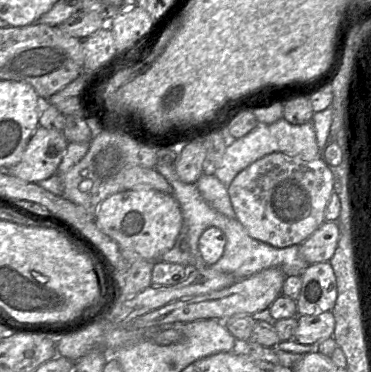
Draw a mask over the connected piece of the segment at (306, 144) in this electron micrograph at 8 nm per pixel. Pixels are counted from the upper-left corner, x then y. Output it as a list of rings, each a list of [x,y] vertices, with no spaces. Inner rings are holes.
[[[284,118],[272,124],[258,122],[257,126],[245,136],[239,139],[229,139],[214,175],[228,188],[238,173],[258,159],[274,152],[281,152],[305,161],[321,159],[313,123],[310,121],[302,125],[293,125]]]

